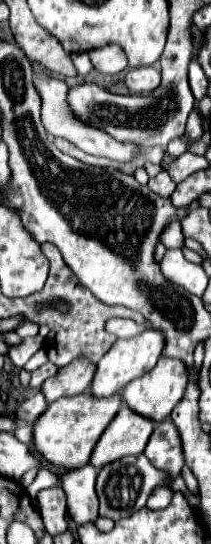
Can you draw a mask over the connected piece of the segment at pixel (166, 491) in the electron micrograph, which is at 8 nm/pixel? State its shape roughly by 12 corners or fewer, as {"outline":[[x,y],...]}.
{"outline":[[160,485],[148,497],[150,509],[164,509],[174,491],[170,485]]}

